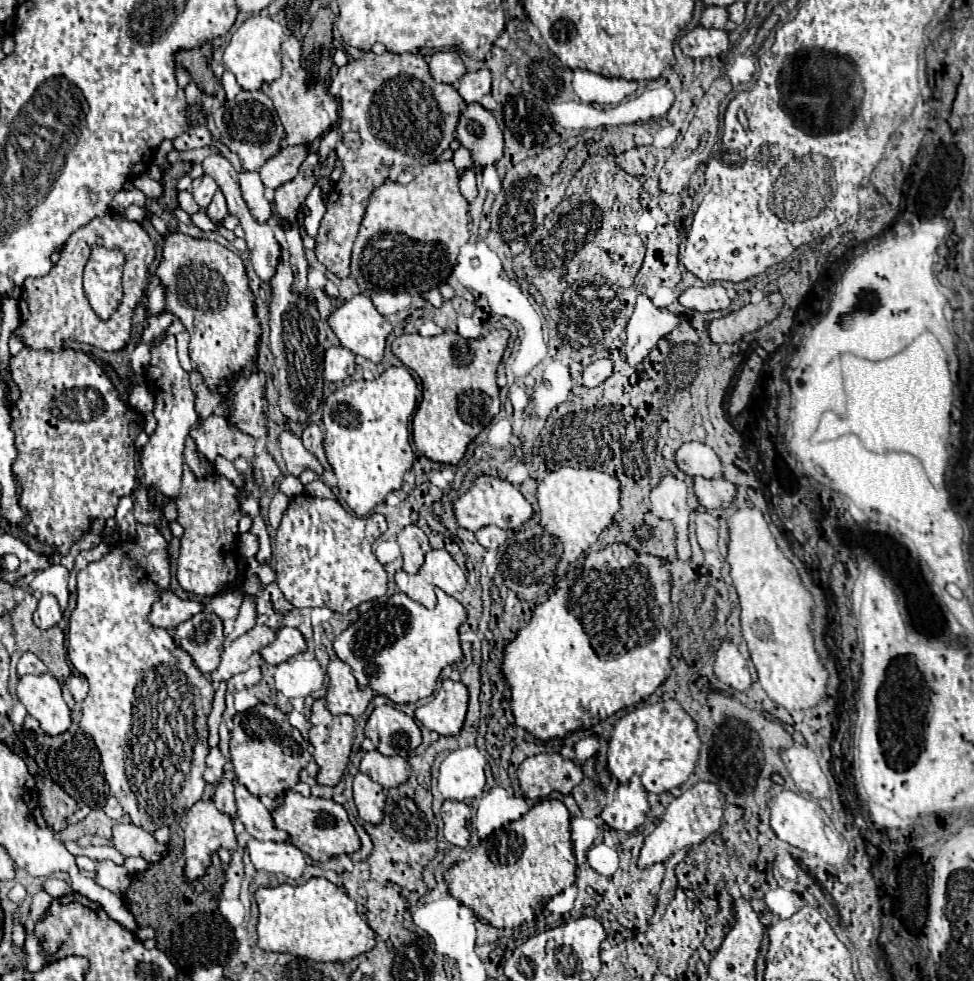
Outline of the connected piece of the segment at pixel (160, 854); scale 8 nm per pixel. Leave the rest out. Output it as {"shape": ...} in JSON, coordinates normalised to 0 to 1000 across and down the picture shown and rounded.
{"shape":[[[125,838],[117,842],[115,852],[117,864],[125,869],[125,873],[146,873],[150,879],[162,879],[170,873],[172,864],[164,860],[156,848],[150,848],[136,838]]]}

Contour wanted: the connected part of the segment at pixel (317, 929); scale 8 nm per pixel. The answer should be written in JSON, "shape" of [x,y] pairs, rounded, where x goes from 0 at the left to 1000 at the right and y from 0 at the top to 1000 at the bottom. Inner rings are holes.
{"shape":[[[318,895],[306,903],[267,903],[261,915],[267,928],[265,964],[269,968],[296,970],[324,981],[357,981],[386,964],[384,950],[366,930],[366,919],[335,895]]]}

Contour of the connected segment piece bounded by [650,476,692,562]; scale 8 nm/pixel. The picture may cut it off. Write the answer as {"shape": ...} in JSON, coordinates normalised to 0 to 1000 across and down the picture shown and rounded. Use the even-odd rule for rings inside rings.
{"shape":[[[682,485],[667,504],[669,522],[688,530],[694,538],[694,565],[696,571],[706,573],[710,569],[710,557],[706,550],[706,516],[704,516],[704,493],[692,485]]]}

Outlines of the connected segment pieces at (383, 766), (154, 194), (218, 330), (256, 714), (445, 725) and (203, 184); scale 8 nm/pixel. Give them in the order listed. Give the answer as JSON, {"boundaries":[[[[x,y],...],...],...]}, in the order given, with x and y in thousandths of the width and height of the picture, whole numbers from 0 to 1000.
{"boundaries":[[[[378,767],[370,777],[370,787],[380,791],[384,797],[388,797],[392,803],[405,803],[419,795],[421,791],[421,779],[411,773],[402,771],[396,773],[390,767]]],[[[144,177],[136,183],[136,188],[140,192],[144,192],[152,202],[162,202],[166,198],[166,190],[162,183],[156,183],[152,177]]],[[[175,239],[168,247],[166,267],[160,279],[172,296],[170,298],[172,316],[177,316],[181,324],[185,324],[191,336],[195,338],[195,365],[201,377],[209,383],[209,389],[214,391],[214,396],[222,396],[228,387],[236,385],[242,379],[246,381],[263,365],[263,359],[265,359],[263,353],[269,338],[261,318],[261,302],[255,292],[248,265],[224,247],[201,245],[189,239]]],[[[265,718],[253,728],[240,730],[236,752],[236,771],[246,799],[261,811],[279,811],[300,803],[306,797],[308,785],[320,775],[316,754],[296,736],[296,730],[277,718]]],[[[454,693],[454,701],[446,712],[427,722],[427,734],[431,734],[439,744],[446,744],[454,750],[466,750],[472,746],[480,720],[480,703],[474,695]]],[[[205,179],[205,181],[201,181],[199,186],[197,186],[197,198],[199,198],[199,204],[201,204],[201,208],[209,214],[214,208],[216,208],[216,204],[218,204],[218,200],[220,200],[220,196],[224,194],[224,188],[222,188],[222,183],[220,181],[216,181],[216,179]]]]}

